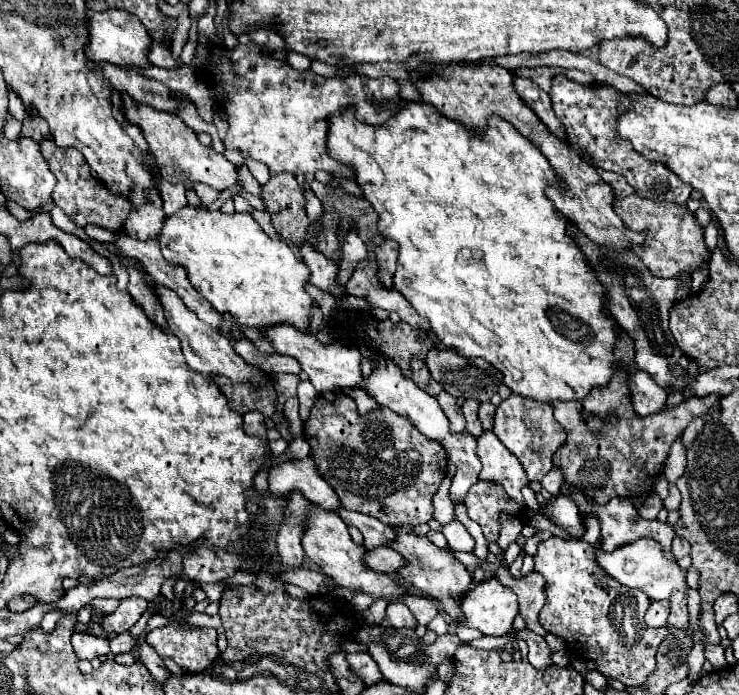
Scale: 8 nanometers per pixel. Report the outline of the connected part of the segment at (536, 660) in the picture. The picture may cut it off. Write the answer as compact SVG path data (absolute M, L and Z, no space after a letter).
M528 628L520 630L518 636L520 636L520 638L526 642L526 646L528 646L528 662L530 662L534 668L544 670L544 668L552 662L552 660L550 660L552 650L548 648L544 636L538 636L538 634L534 634L534 632L528 630Z

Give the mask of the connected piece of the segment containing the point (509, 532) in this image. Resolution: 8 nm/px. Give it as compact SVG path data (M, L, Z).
M505 513L501 515L500 524L501 529L497 543L502 550L502 554L497 557L498 560L502 560L504 558L505 551L511 543L516 541L524 527L524 523L522 523L521 520Z

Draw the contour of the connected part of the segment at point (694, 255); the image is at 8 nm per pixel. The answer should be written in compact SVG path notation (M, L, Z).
M636 194L616 200L614 206L616 212L622 216L626 228L648 232L646 242L634 244L632 252L638 258L646 258L646 266L648 270L652 270L652 274L662 278L672 278L682 270L696 270L710 256L704 244L702 230L694 214L686 206L676 206L672 202L654 202L654 200L640 198Z

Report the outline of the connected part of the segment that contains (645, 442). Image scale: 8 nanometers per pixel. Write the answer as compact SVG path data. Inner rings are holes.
M616 368L616 374L612 376L612 380L608 382L608 386L604 388L592 388L590 394L584 400L556 400L554 402L554 418L564 426L568 440L566 444L556 452L554 456L554 466L560 466L564 472L564 480L572 486L576 486L578 490L582 490L588 498L592 498L598 504L608 502L610 498L618 496L618 498L646 498L654 492L654 484L662 472L662 466L668 458L670 446L676 442L676 438L682 436L684 428L694 420L700 418L704 414L708 414L708 410L712 408L712 404L716 404L720 400L720 394L708 394L708 396L692 396L688 400L682 400L678 406L672 408L662 408L660 412L652 414L652 416L638 416L632 408L630 402L630 390L628 390L628 382L626 382L626 372ZM584 412L590 412L594 416L600 416L604 426L600 432L592 432L586 426L584 420Z

